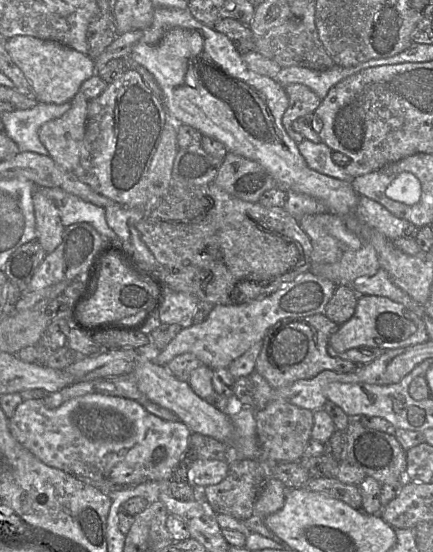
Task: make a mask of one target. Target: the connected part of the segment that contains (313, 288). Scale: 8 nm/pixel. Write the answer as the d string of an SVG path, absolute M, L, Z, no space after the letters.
M309 270L262 298L242 304L214 305L204 321L182 328L163 350L155 352L155 362L166 366L174 357L191 353L212 369L228 368L253 344L262 341L267 329L278 321L324 313L336 288L333 281Z

